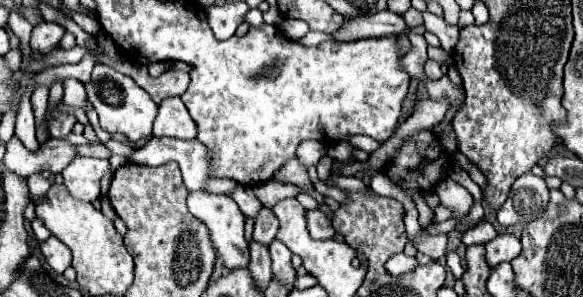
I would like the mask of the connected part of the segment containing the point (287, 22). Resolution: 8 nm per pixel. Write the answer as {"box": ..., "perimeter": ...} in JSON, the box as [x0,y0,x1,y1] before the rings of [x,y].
{"box":[279,18,309,40],"perimeter":[[[285,18],[285,20],[279,24],[279,30],[281,30],[289,40],[299,40],[299,38],[303,38],[303,36],[309,32],[309,26],[307,26],[303,20]]]}

